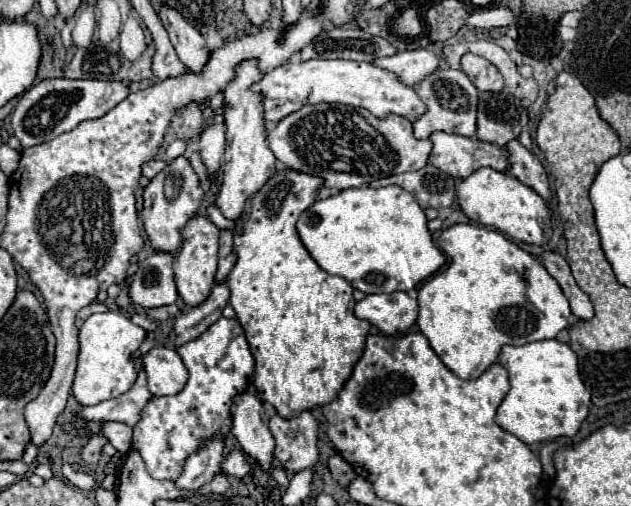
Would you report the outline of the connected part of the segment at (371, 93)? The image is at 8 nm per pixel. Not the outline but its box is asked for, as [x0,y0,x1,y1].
[252,60,426,122]

